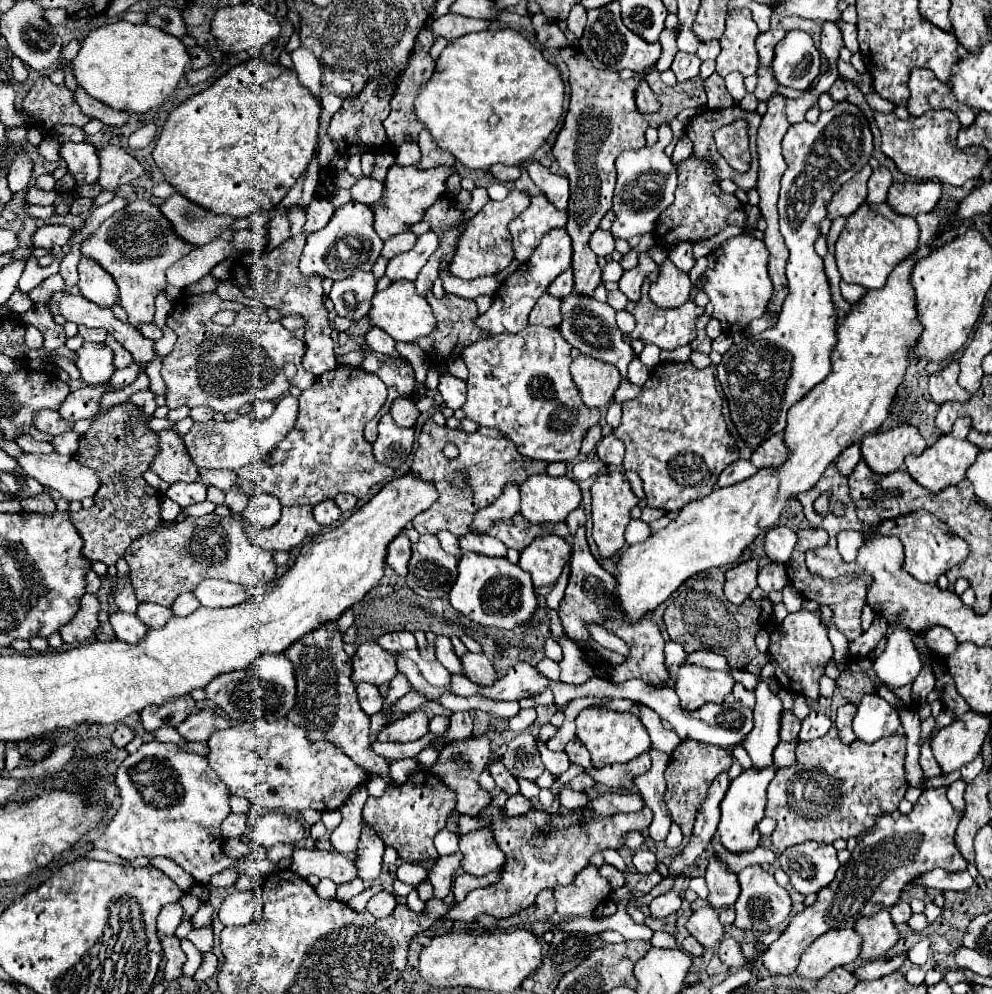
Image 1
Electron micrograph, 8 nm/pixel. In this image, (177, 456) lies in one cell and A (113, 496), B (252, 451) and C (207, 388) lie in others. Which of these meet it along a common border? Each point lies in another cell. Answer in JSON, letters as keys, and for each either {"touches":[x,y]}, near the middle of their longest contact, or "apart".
{"A":{"touches":[157,451]},"B":{"touches":[188,453]},"C":"apart"}

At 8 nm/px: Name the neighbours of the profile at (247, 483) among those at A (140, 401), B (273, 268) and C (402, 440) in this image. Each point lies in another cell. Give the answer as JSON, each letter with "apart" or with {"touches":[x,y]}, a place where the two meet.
{"A":"apart","B":{"touches":[327,370]},"C":{"touches":[378,460]}}

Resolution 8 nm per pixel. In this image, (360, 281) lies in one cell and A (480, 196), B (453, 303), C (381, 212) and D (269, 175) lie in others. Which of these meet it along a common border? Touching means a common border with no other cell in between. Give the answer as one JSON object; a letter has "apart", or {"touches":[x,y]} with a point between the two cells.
{"A":"apart","B":"apart","C":"apart","D":"apart"}

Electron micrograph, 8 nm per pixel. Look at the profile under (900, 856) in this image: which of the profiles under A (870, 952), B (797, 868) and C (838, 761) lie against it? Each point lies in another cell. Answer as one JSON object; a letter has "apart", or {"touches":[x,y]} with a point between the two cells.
{"A":{"touches":[869,915]},"B":{"touches":[830,882]},"C":{"touches":[875,820]}}

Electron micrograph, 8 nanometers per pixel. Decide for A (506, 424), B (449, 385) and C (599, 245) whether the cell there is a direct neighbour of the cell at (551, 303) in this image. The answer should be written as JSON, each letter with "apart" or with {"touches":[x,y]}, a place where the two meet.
{"A":{"touches":[543,325]},"B":"apart","C":"apart"}

